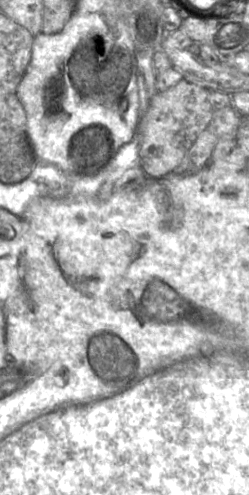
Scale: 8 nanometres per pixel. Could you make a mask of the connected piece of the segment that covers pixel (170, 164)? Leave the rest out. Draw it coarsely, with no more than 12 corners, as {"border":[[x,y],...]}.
{"border":[[184,78],[150,99],[138,126],[151,178],[182,163],[214,110]]}

